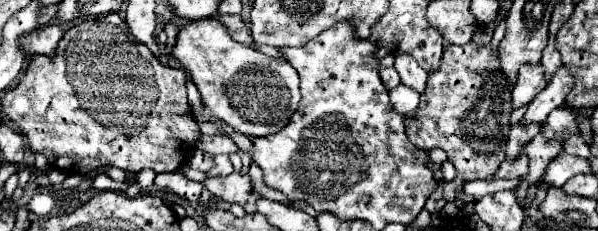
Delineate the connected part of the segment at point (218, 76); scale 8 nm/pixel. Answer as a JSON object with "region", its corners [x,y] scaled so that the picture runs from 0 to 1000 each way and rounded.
{"region":[[[361,78],[318,87],[304,113],[284,242],[301,268],[338,416],[338,468],[321,494],[331,537],[381,537],[411,589],[445,589],[468,571],[498,476],[505,424],[498,312],[475,251],[448,251],[395,182]]]}

